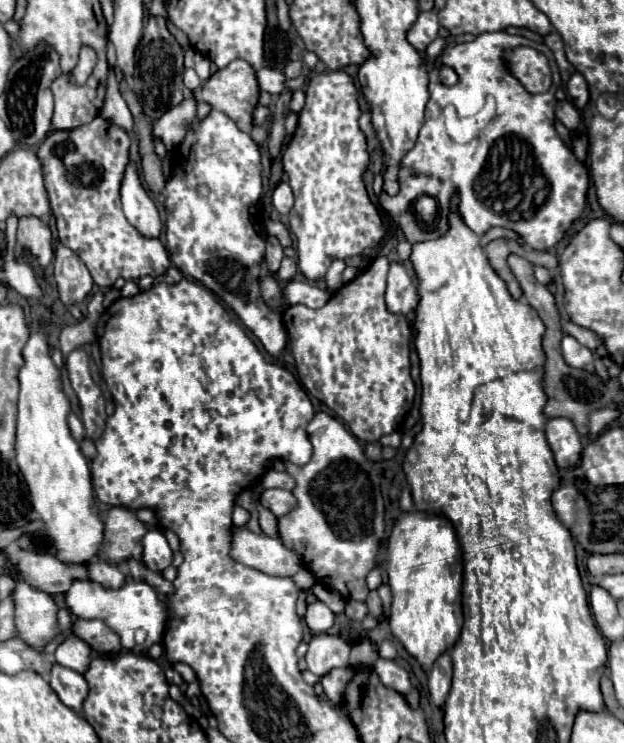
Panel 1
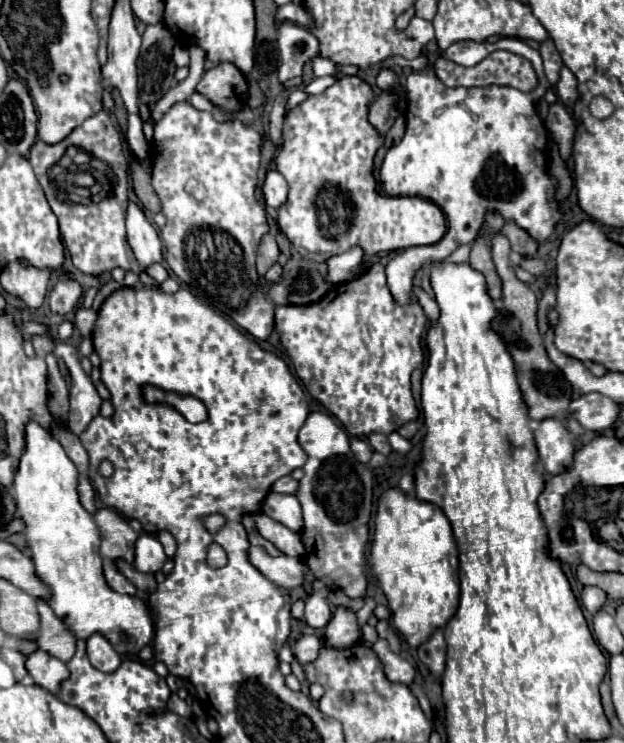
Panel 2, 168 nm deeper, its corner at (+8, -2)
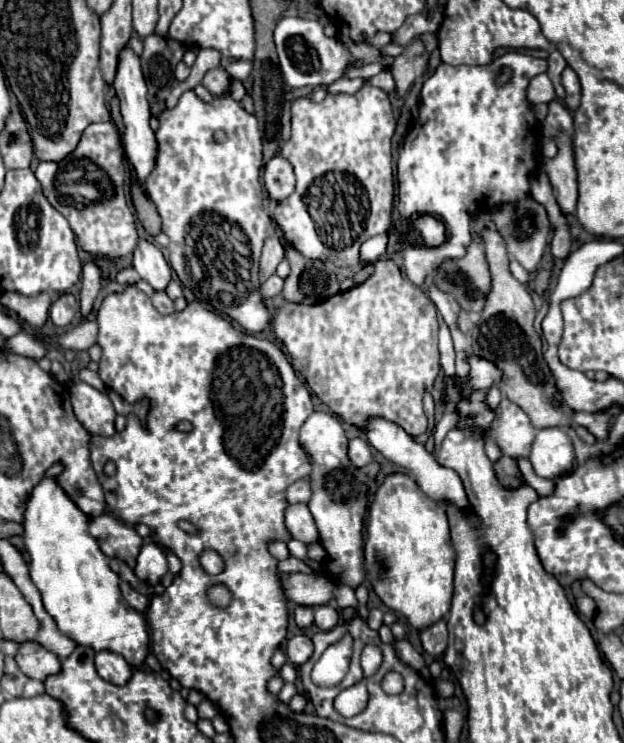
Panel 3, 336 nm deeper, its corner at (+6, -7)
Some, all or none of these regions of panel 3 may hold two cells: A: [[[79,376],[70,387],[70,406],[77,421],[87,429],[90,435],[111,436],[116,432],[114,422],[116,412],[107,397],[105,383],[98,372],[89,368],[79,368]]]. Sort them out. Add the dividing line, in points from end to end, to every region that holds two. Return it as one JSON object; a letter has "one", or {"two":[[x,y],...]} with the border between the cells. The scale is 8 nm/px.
{"A":{"two":[[77,380],[84,381],[98,390],[104,391]]}}

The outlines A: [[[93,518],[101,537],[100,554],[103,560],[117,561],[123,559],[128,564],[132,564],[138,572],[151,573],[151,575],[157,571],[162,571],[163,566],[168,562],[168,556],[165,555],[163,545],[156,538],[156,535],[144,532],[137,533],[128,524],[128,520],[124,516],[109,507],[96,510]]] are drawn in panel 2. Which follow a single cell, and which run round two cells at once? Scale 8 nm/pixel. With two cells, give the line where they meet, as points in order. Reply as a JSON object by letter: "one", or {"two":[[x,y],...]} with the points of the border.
{"A":{"two":[[140,533],[134,543],[132,563]]}}

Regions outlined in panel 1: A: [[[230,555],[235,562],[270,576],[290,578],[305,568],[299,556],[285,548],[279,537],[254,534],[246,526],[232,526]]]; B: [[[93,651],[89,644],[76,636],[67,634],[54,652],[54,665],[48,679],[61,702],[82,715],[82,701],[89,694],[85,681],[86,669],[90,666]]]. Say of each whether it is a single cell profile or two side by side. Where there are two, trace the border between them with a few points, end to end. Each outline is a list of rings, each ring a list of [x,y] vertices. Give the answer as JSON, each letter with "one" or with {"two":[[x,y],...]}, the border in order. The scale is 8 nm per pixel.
{"A":"one","B":{"two":[[54,664],[58,663],[83,675]]}}

